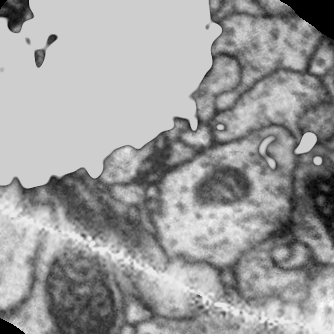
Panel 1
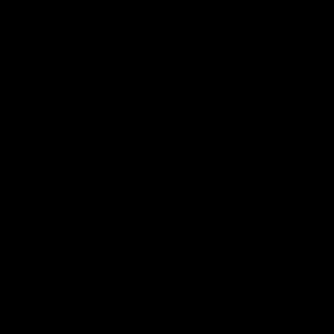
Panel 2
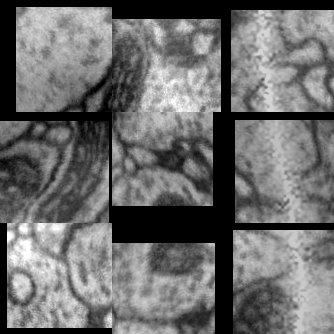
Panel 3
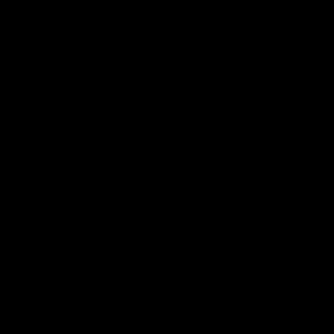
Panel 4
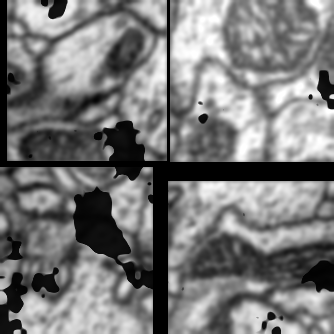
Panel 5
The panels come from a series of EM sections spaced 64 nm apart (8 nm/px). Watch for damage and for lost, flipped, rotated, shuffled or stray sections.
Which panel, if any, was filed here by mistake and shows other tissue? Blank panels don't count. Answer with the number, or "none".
none

